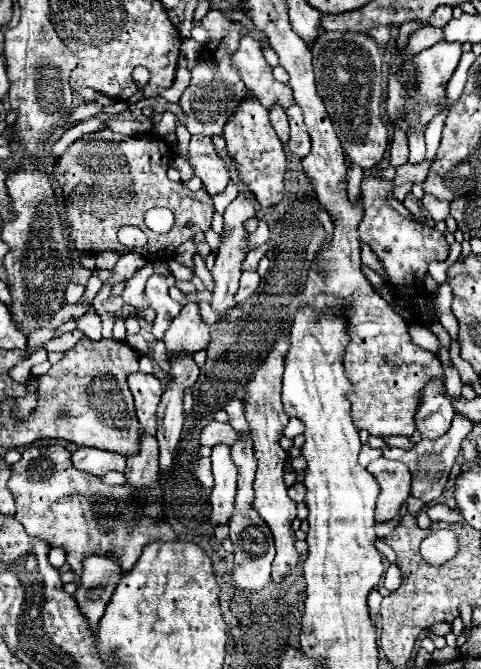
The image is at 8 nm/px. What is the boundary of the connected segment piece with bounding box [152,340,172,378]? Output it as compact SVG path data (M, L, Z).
M157 341L156 345L152 349L153 352L153 357L157 360L158 365L161 367L163 371L167 373L167 376L169 378L172 377L172 374L170 373L170 366L166 362L167 356L165 354L166 352L166 347L164 345L163 341Z

